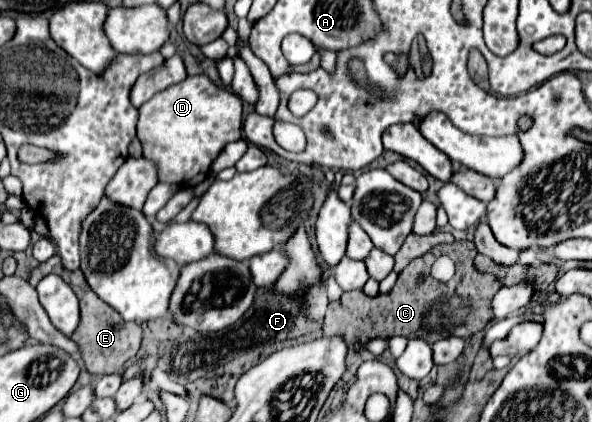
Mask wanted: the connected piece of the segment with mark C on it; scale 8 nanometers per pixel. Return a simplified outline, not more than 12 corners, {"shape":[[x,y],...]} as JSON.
{"shape":[[472,241],[432,249],[420,257],[388,295],[344,293],[324,335],[468,339],[494,317],[498,277],[474,269]]}

